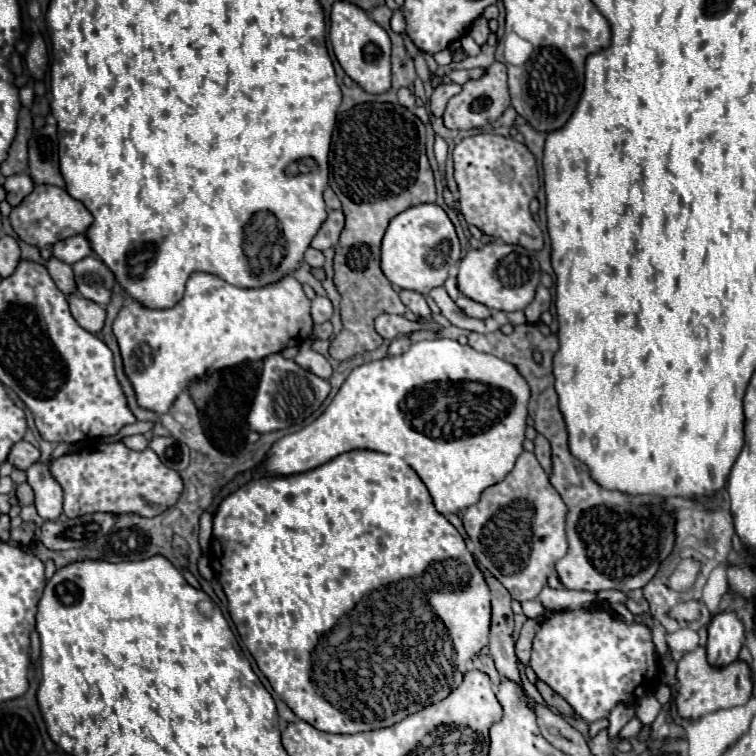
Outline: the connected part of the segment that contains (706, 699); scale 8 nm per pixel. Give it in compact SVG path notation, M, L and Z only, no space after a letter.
M700 646L694 652L684 654L678 660L678 692L676 692L676 708L678 716L686 720L698 720L710 712L718 712L720 708L734 708L744 706L752 696L752 680L750 680L750 668L736 660L728 668L712 668L706 662L706 650Z

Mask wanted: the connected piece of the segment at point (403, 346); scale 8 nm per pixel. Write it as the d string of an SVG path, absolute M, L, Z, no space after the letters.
M396 338L396 340L392 340L390 346L388 346L388 356L404 354L408 348L410 348L410 340L408 340L408 338Z

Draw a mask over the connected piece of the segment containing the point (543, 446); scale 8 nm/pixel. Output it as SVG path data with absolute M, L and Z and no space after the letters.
M538 434L534 438L534 454L536 454L540 466L550 474L550 466L552 466L552 462L550 462L550 442L542 434Z

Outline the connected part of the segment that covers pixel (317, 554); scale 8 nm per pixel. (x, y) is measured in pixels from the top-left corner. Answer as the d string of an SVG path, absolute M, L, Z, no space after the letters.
M352 450L336 456L334 460L286 478L250 480L240 490L222 500L214 514L214 532L210 542L210 566L222 584L232 622L242 636L242 642L254 656L258 668L272 684L274 692L290 706L290 710L316 730L330 734L358 734L380 730L402 722L406 716L446 698L464 678L470 654L476 654L488 644L490 628L490 592L482 572L476 568L470 550L458 530L436 512L432 498L406 464L388 454L372 450Z

